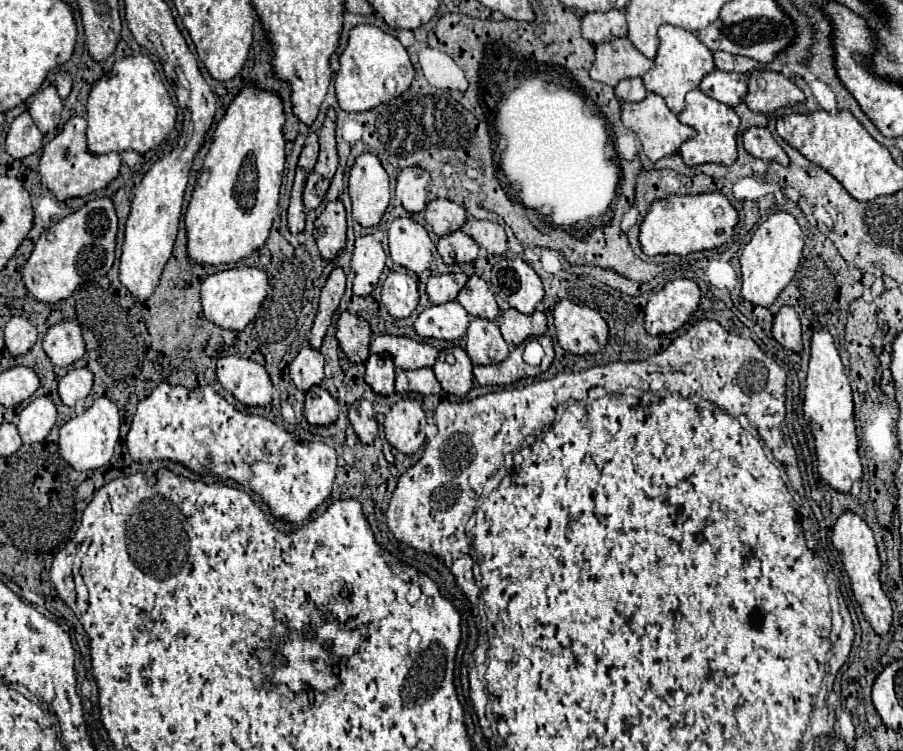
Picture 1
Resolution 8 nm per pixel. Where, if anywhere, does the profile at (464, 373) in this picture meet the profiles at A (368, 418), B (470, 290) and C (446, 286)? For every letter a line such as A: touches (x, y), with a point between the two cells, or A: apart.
A: apart
B: apart
C: apart

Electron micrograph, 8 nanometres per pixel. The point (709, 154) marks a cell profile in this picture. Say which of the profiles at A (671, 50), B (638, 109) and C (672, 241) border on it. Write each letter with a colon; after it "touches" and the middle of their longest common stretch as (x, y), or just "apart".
A: touches (684, 99)
B: touches (691, 127)
C: apart

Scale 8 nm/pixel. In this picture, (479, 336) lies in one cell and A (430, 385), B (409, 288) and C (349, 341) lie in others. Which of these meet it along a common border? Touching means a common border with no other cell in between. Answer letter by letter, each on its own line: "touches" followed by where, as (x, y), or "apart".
A: apart
B: apart
C: apart

